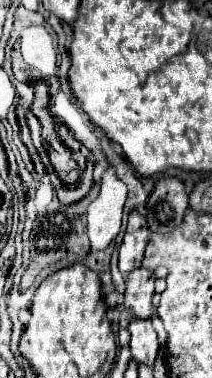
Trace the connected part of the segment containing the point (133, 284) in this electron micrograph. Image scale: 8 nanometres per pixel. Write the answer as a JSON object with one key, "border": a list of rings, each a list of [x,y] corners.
{"border":[[[138,267],[126,277],[126,295],[124,309],[130,317],[150,318],[152,316],[152,295],[154,295],[154,273]]]}

